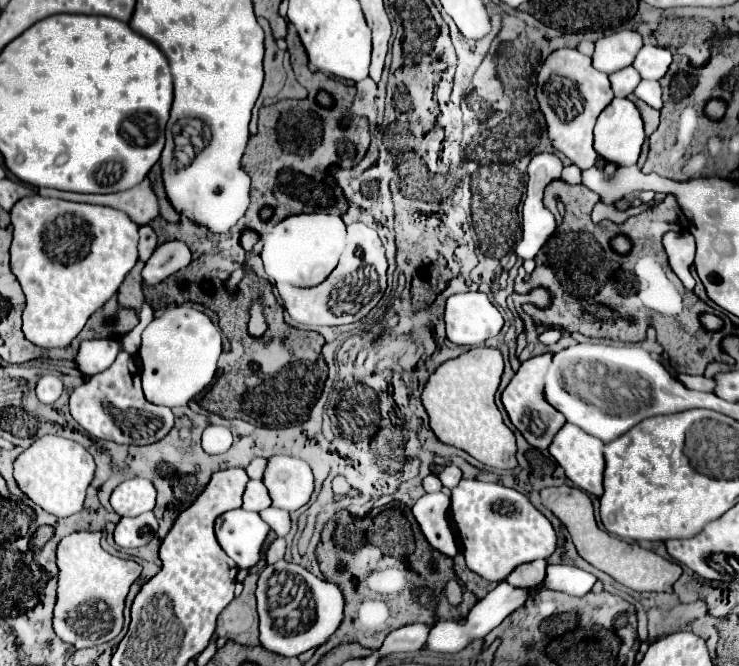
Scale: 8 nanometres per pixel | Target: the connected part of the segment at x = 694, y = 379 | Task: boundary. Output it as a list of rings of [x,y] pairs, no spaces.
[[[679,374],[677,376],[681,384],[685,384],[689,390],[701,390],[701,392],[715,392],[715,380],[705,378],[705,376],[689,376],[689,374]]]

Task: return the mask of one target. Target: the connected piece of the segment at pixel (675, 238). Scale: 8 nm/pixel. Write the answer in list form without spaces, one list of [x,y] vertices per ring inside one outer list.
[[[689,231],[667,232],[663,236],[663,248],[669,256],[671,270],[679,276],[679,280],[687,286],[687,290],[693,290],[695,280],[689,272],[693,258],[695,258],[695,240]]]

